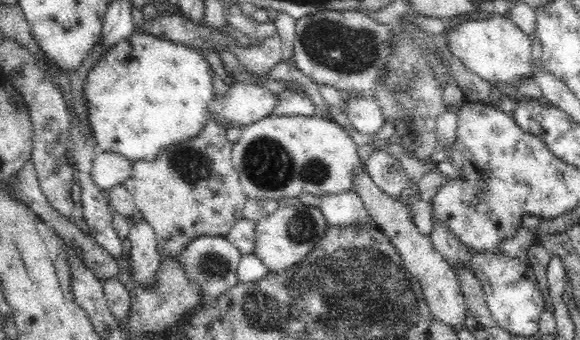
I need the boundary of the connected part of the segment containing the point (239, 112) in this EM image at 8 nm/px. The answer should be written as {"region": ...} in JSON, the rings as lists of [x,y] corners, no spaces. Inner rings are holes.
{"region":[[[236,82],[229,86],[223,97],[208,106],[210,120],[224,119],[233,126],[244,126],[260,122],[272,116],[278,106],[278,95],[260,84]]]}

